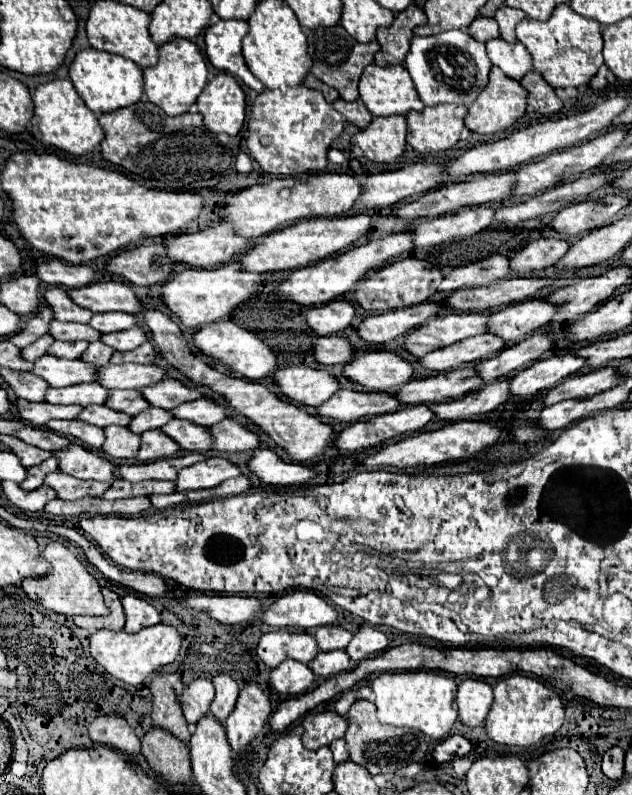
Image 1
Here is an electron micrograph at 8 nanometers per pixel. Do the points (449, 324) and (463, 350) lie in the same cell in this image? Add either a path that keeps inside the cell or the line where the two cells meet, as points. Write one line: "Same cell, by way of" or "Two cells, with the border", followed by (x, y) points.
Two cells, with the border (417, 358), (422, 358), (436, 349), (443, 349), (448, 347), (448, 345), (458, 343), (462, 339), (475, 337), (485, 332)

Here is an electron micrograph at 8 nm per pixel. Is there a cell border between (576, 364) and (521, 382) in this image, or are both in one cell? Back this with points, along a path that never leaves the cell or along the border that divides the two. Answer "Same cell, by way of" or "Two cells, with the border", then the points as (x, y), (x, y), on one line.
Same cell, by way of (520, 379)

